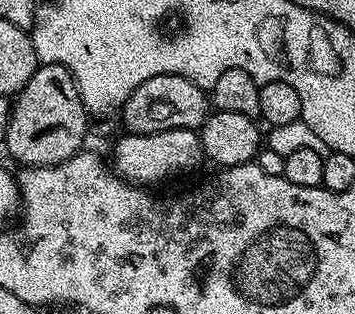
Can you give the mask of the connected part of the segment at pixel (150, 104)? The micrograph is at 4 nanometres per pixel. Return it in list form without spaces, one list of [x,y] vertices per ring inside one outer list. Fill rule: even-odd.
[[[174,74],[151,76],[151,80],[143,80],[143,84],[131,92],[123,111],[124,129],[131,134],[154,134],[168,130],[200,131],[210,113],[211,102],[206,91],[191,80]]]

